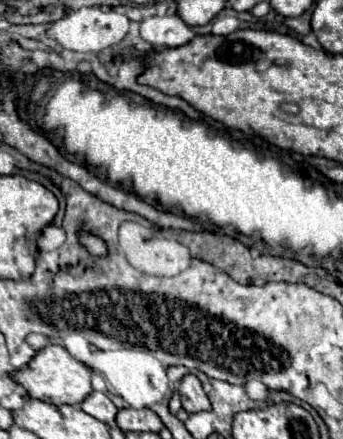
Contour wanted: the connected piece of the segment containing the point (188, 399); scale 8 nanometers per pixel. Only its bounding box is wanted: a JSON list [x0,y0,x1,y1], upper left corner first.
[178,373,210,413]

